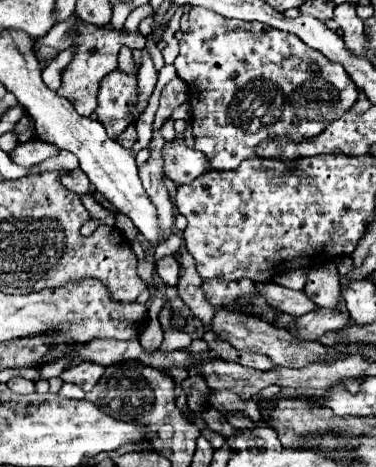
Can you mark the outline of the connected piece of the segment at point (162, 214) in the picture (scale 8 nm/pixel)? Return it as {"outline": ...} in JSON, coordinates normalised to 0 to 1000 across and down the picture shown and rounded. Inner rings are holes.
{"outline":[[[412,281],[396,306],[396,345],[370,358],[370,379],[380,388],[380,400],[396,418],[396,426],[418,443],[418,460],[428,473],[428,486],[444,503],[460,499],[460,435],[455,422],[434,396],[434,340],[428,340],[428,315],[439,310],[439,298],[428,281]]]}

